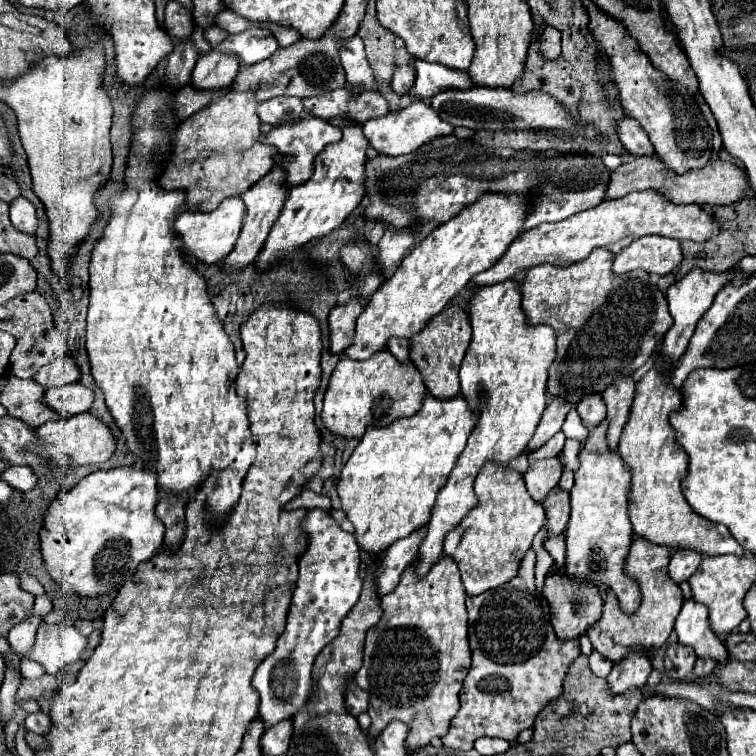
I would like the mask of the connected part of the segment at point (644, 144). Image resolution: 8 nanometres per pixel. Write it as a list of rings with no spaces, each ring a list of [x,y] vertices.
[[[624,116],[620,122],[616,122],[616,134],[628,152],[632,152],[632,154],[654,154],[654,148],[650,144],[646,132],[642,130],[642,126],[634,118]]]

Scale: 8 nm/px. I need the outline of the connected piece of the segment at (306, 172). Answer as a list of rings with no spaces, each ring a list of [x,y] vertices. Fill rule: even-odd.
[[[302,118],[302,120],[294,120],[294,122],[288,122],[288,124],[282,124],[274,130],[270,130],[268,134],[264,134],[260,140],[264,140],[266,144],[274,146],[278,150],[278,156],[276,156],[276,164],[282,164],[288,172],[288,184],[290,186],[296,186],[296,184],[302,184],[302,180],[308,180],[308,176],[312,176],[312,164],[314,164],[314,158],[316,154],[326,146],[326,144],[334,144],[338,142],[342,136],[340,128],[336,126],[330,126],[326,120],[320,120],[320,118]]]

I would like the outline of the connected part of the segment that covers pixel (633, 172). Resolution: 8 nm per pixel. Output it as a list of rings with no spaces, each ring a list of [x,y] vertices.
[[[634,156],[632,160],[624,162],[618,170],[612,172],[612,184],[608,184],[608,200],[610,198],[622,198],[634,190],[648,190],[658,188],[664,192],[666,198],[672,198],[676,204],[708,204],[708,206],[720,206],[720,204],[736,204],[740,202],[746,192],[750,190],[746,172],[738,168],[732,162],[710,162],[704,168],[688,170],[684,174],[676,174],[670,168],[666,168],[660,158],[654,156]]]

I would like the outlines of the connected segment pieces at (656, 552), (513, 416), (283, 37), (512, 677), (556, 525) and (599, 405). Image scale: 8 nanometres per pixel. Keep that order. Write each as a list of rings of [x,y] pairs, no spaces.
[[[636,534],[632,536],[632,544],[630,544],[630,552],[628,552],[624,570],[626,570],[626,576],[630,576],[632,580],[638,582],[640,594],[642,594],[642,604],[634,614],[626,614],[626,612],[622,612],[616,594],[606,590],[602,618],[594,626],[590,626],[586,632],[592,640],[594,650],[604,654],[612,662],[616,662],[628,650],[660,648],[668,640],[668,636],[674,628],[674,620],[684,602],[680,586],[668,576],[668,560],[670,560],[668,546],[652,544],[650,540],[644,540],[642,536],[636,536]]]
[[[504,280],[500,284],[476,288],[466,304],[472,324],[472,340],[462,360],[460,388],[466,392],[470,406],[474,406],[476,394],[484,390],[486,406],[480,408],[480,418],[468,438],[468,444],[458,456],[448,482],[438,492],[432,518],[428,522],[428,534],[418,554],[420,574],[426,574],[442,556],[444,536],[468,514],[468,510],[476,506],[478,500],[472,484],[482,464],[492,460],[506,466],[512,458],[516,458],[532,440],[546,408],[546,382],[548,368],[556,358],[556,332],[546,324],[528,324],[520,300],[520,284]]]
[[[272,28],[272,32],[282,46],[290,46],[300,40],[300,36],[296,36],[296,32],[288,32],[288,28]]]
[[[528,550],[524,560],[520,562],[516,578],[512,578],[508,584],[494,590],[486,590],[478,596],[466,596],[468,642],[472,650],[472,666],[462,682],[460,712],[452,718],[448,732],[442,736],[442,744],[446,748],[470,750],[474,740],[478,740],[480,736],[504,738],[508,742],[516,740],[516,736],[522,730],[532,728],[534,718],[544,708],[544,704],[560,696],[560,688],[568,664],[580,656],[578,640],[560,640],[554,634],[554,628],[550,624],[548,604],[542,596],[536,594],[534,562],[536,562],[536,554],[534,550]]]
[[[554,488],[546,500],[542,502],[542,506],[546,508],[546,526],[548,526],[548,536],[560,534],[566,524],[568,524],[568,516],[570,516],[570,504],[568,504],[568,492]]]
[[[588,394],[588,396],[584,396],[576,404],[576,410],[578,410],[582,422],[586,422],[590,426],[596,426],[596,424],[600,424],[606,418],[606,404],[604,404],[604,400],[602,400],[600,394]]]

